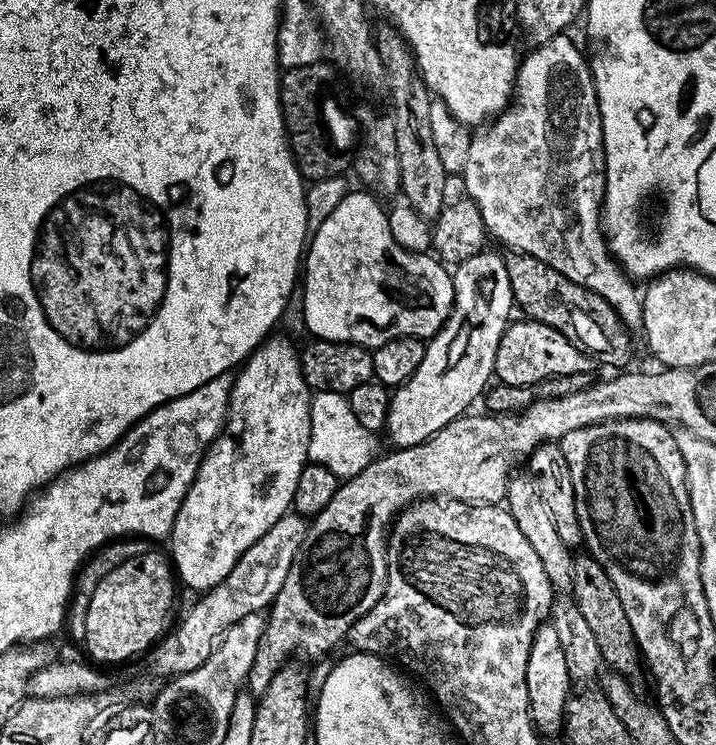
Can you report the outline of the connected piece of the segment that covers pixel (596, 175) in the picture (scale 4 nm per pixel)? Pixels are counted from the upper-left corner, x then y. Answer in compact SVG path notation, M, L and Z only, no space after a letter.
M568 34L556 36L533 47L532 53L521 59L508 107L472 136L470 158L466 158L462 173L464 188L468 191L465 193L467 199L478 206L493 241L501 240L505 249L533 256L566 274L566 278L594 290L594 294L614 306L629 330L640 330L644 327L641 289L632 285L635 283L612 255L602 231L604 135L592 65L589 57L572 45L570 37Z

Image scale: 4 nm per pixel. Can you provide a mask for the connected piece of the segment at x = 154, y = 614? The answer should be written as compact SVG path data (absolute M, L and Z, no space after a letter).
M146 550L141 556L130 558L122 562L122 566L110 570L106 578L97 582L86 610L86 634L82 644L83 647L88 647L89 654L93 656L91 659L101 660L104 664L116 664L119 660L128 660L131 656L138 655L139 652L147 653L169 627L168 615L171 614L172 603L176 600L176 588L178 589L178 580L174 575L174 565L165 553L163 556L160 552Z

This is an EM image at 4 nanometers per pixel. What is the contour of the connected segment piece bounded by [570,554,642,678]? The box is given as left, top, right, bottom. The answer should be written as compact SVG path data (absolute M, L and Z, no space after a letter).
M581 554L575 557L570 592L576 605L582 610L582 618L586 618L590 630L594 630L603 663L621 676L635 677L635 672L642 668L640 650L636 647L636 639L630 630L626 610L622 610L622 602L618 602L618 594L614 594L614 586L606 570L602 570L602 566L593 556Z

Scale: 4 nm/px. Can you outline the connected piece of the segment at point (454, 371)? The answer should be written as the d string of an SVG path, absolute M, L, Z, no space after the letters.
M485 250L455 265L453 272L454 302L448 320L427 341L418 370L391 393L388 401L386 436L398 448L429 440L442 426L465 415L471 409L468 407L485 395L496 370L498 342L509 326L512 308L514 312L504 256Z

